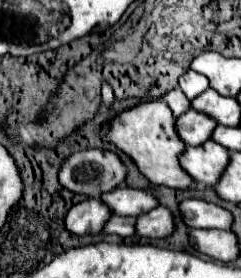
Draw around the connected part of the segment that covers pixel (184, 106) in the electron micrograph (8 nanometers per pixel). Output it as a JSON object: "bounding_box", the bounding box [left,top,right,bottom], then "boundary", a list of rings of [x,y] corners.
{"bounding_box":[163,88,191,116],"boundary":[[[179,88],[167,92],[167,94],[163,96],[163,100],[169,104],[169,108],[173,110],[175,116],[181,116],[183,112],[191,110],[191,100],[187,100],[187,96],[183,96],[183,92],[179,92]]]}

